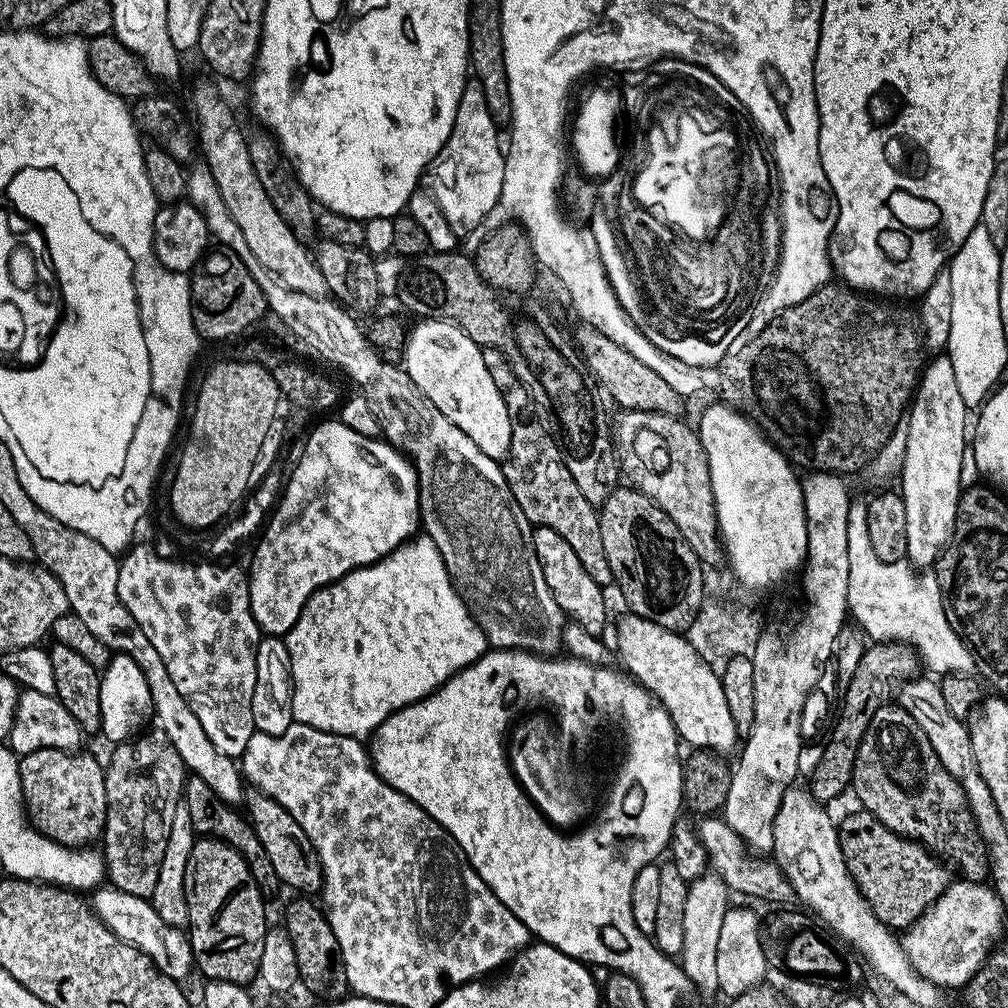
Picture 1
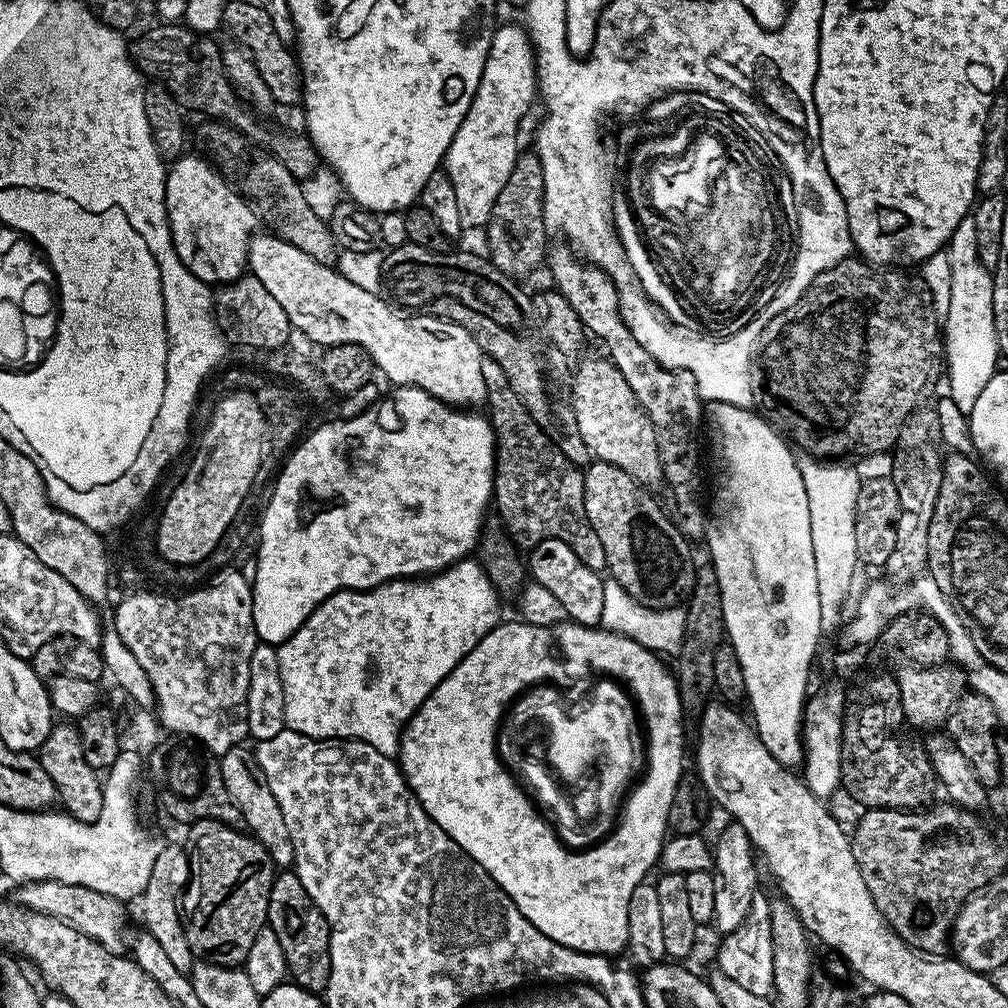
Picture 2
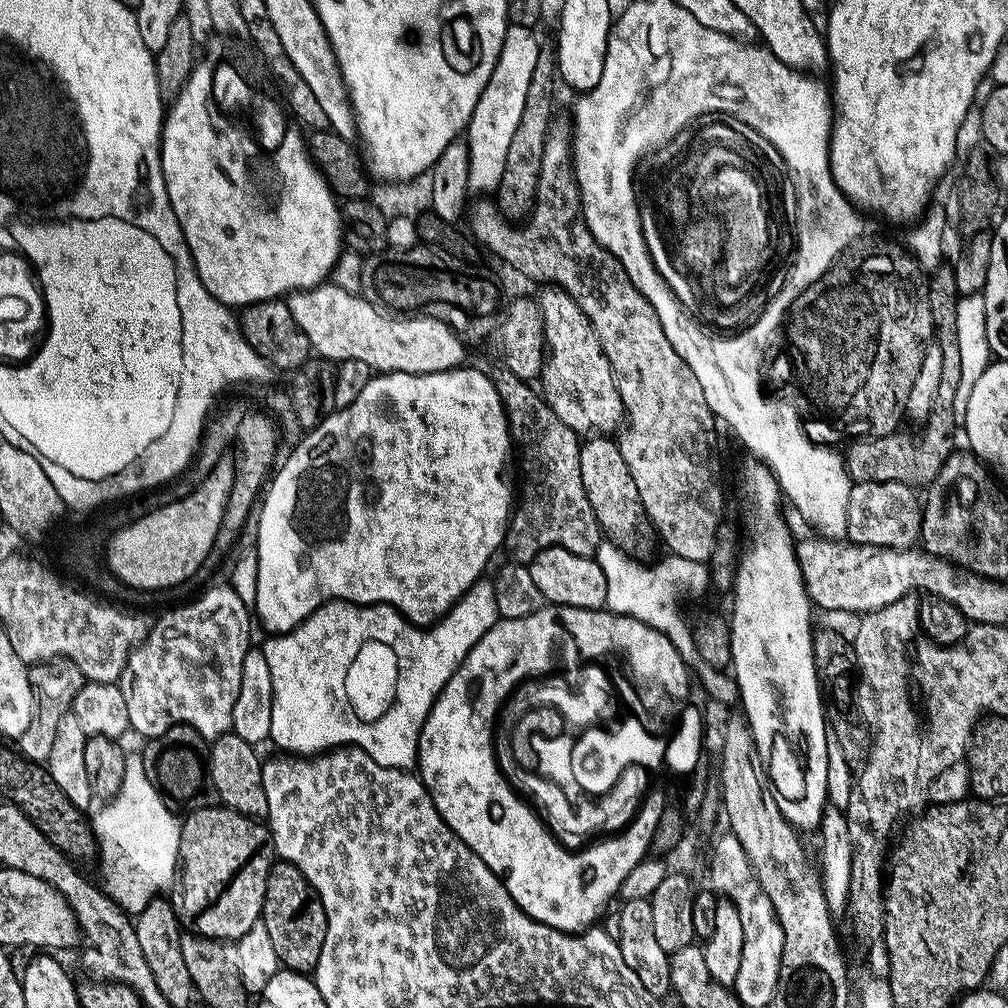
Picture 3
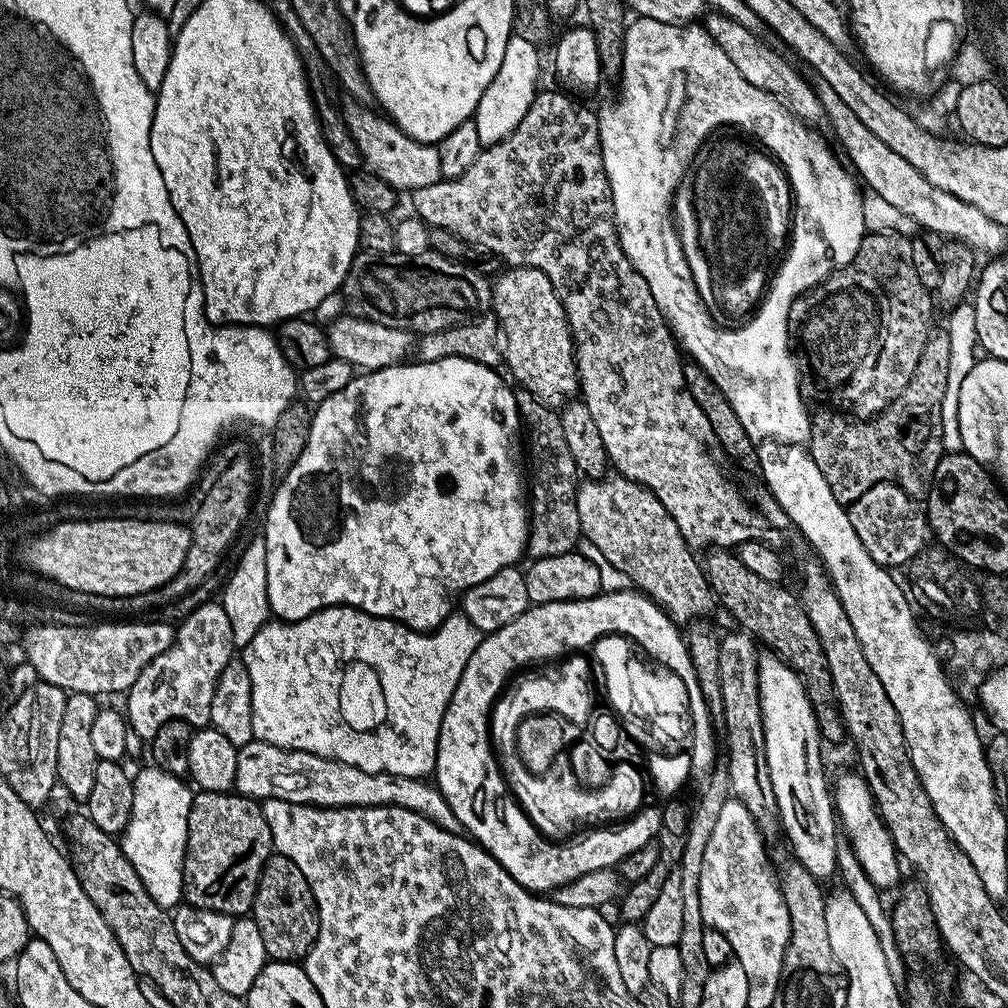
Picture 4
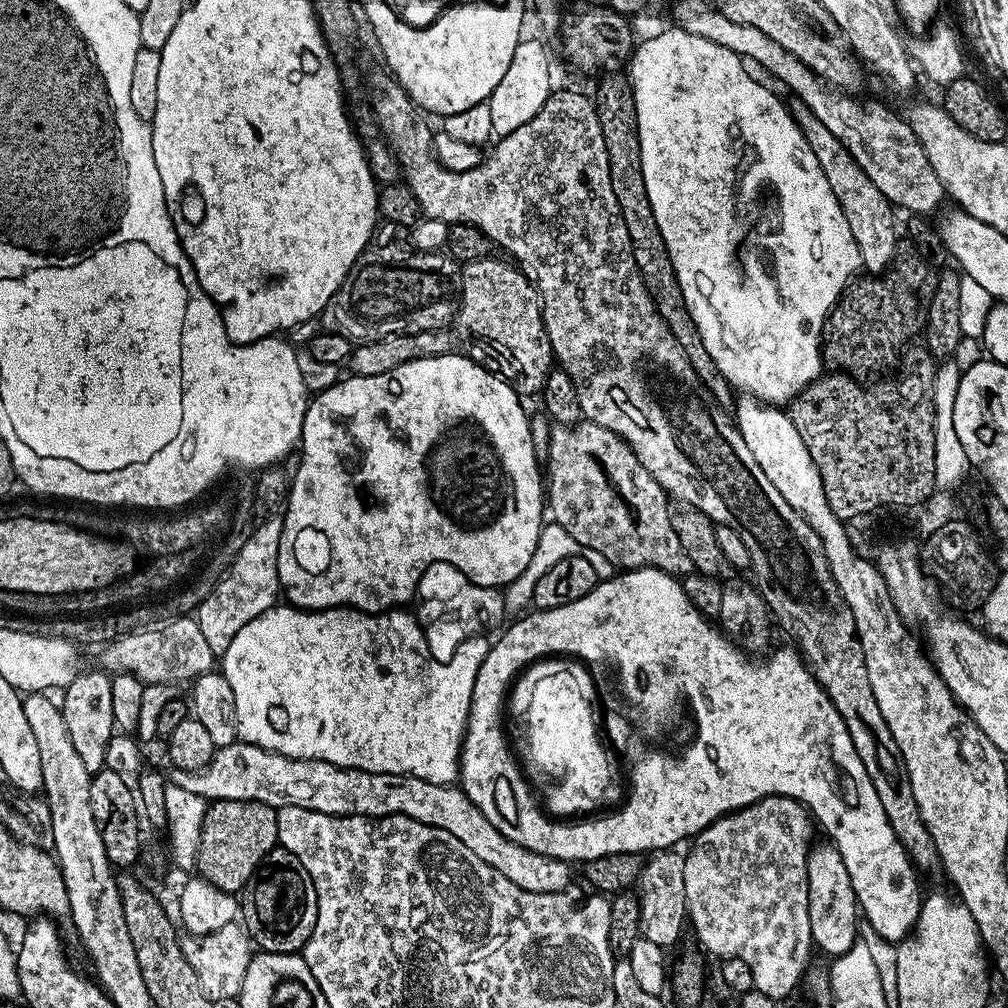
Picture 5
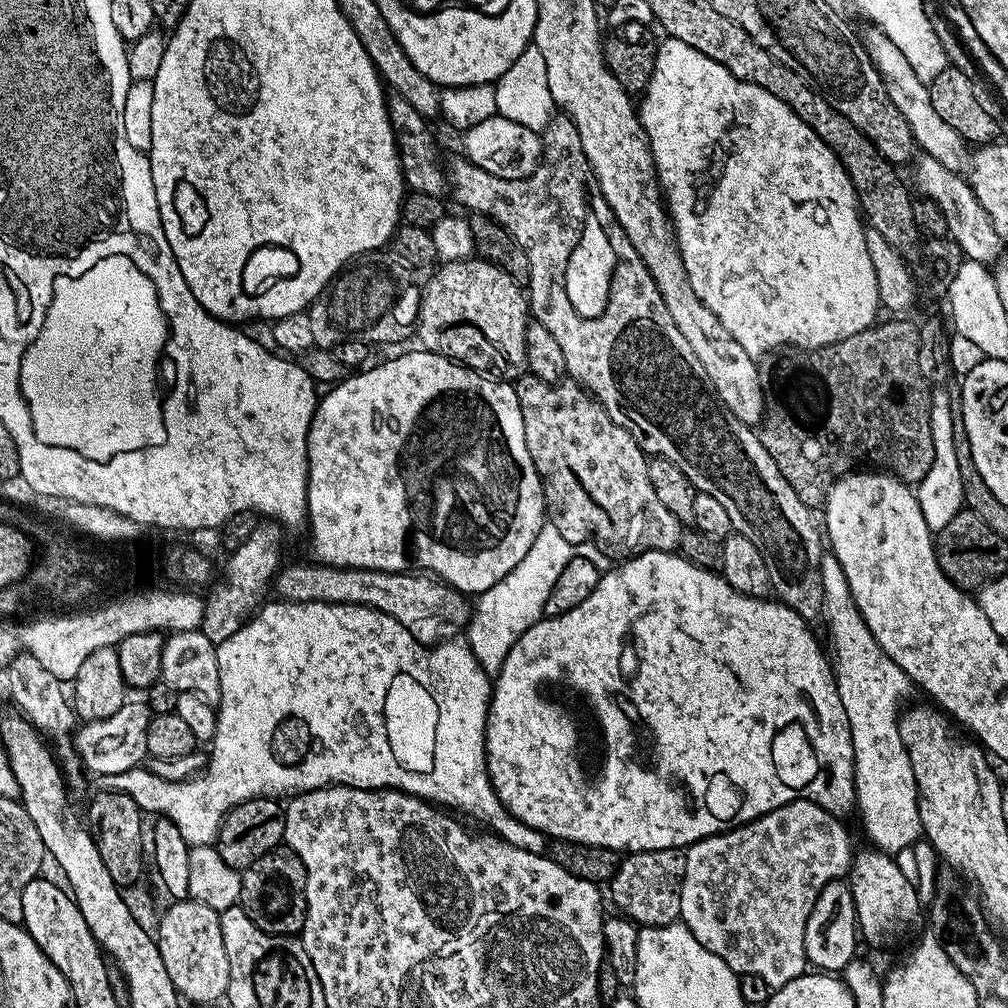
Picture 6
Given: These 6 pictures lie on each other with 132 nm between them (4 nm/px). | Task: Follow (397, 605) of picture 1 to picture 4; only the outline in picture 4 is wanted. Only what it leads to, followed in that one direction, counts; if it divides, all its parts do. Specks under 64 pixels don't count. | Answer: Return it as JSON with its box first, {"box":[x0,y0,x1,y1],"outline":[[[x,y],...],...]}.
{"box":[242,606,482,777],"outline":[[[347,606],[323,608],[306,618],[291,622],[265,622],[254,634],[254,638],[250,639],[249,644],[242,649],[242,659],[250,674],[252,686],[254,737],[279,748],[302,750],[318,754],[322,758],[346,762],[350,766],[358,766],[358,770],[385,772],[395,776],[431,777],[436,767],[438,734],[442,718],[446,714],[446,706],[454,694],[454,686],[458,686],[458,678],[462,678],[462,670],[466,670],[466,662],[470,662],[470,654],[474,654],[481,639],[482,633],[476,629],[474,622],[470,622],[470,618],[463,614],[449,614],[439,628],[431,632],[415,632],[414,629],[398,624],[394,620],[383,616],[371,616],[369,612]]]}

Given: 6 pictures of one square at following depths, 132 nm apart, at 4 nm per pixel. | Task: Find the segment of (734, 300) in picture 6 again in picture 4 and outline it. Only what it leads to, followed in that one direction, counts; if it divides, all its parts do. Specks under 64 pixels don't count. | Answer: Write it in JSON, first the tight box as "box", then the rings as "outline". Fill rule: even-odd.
{"box":[598,16,862,442],"outline":[[[645,16],[639,17],[635,22],[637,24],[629,23],[626,28],[626,47],[624,49],[624,57],[622,58],[622,70],[618,77],[618,85],[620,84],[620,104],[610,105],[604,113],[601,111],[598,116],[600,121],[600,142],[604,153],[604,169],[608,175],[608,183],[612,185],[612,209],[616,215],[618,239],[622,250],[630,258],[630,262],[643,271],[646,282],[652,288],[654,302],[659,304],[661,312],[666,314],[668,326],[674,330],[674,335],[677,341],[682,345],[683,351],[685,353],[692,352],[691,359],[699,362],[703,368],[708,369],[708,373],[715,379],[718,390],[722,390],[726,394],[726,398],[731,400],[734,406],[734,414],[740,416],[742,426],[746,426],[746,430],[751,434],[753,441],[807,442],[812,433],[812,416],[808,414],[804,416],[806,397],[803,392],[798,390],[798,360],[793,353],[792,356],[788,353],[788,344],[790,348],[788,309],[796,300],[797,296],[803,296],[806,290],[815,288],[820,281],[835,272],[838,266],[850,263],[852,258],[858,254],[862,239],[862,221],[860,218],[861,193],[859,191],[857,193],[852,192],[853,177],[851,175],[849,175],[850,177],[844,176],[843,170],[836,168],[836,160],[828,153],[827,146],[820,144],[818,137],[811,136],[811,134],[808,133],[811,131],[809,131],[801,121],[797,120],[783,104],[780,104],[774,99],[773,96],[766,96],[762,90],[750,86],[750,82],[746,82],[746,78],[742,78],[742,74],[738,74],[738,70],[734,70],[730,58],[724,56],[724,52],[721,48],[717,48],[716,43],[710,39],[707,31],[700,29],[699,32],[699,30],[696,29],[697,25],[695,23],[659,24],[658,22],[654,22],[654,18],[646,18]],[[724,120],[732,120],[732,124],[736,128],[749,128],[749,130],[761,140],[759,143],[786,169],[788,182],[794,193],[794,231],[791,233],[790,243],[787,245],[786,255],[783,257],[783,260],[785,259],[784,265],[781,266],[780,273],[778,273],[778,268],[775,275],[771,277],[770,287],[765,291],[763,301],[759,307],[757,307],[754,318],[749,319],[746,326],[733,328],[731,330],[725,330],[719,327],[716,321],[709,317],[708,307],[700,303],[700,295],[697,294],[695,288],[693,288],[691,279],[686,278],[683,271],[680,271],[681,273],[676,272],[674,265],[668,264],[668,236],[664,233],[667,228],[670,228],[670,201],[675,197],[678,187],[676,175],[683,170],[684,160],[690,159],[689,161],[691,161],[693,159],[692,152],[697,151],[696,153],[699,153],[701,151],[700,136],[706,135],[708,128],[722,127]]]}

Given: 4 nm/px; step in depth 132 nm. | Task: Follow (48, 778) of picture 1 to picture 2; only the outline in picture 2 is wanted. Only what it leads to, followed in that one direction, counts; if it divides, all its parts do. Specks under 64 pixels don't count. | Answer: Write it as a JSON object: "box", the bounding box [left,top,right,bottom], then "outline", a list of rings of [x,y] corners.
{"box":[38,722,104,824],"outline":[[[72,722],[60,723],[53,727],[46,742],[42,742],[38,750],[38,759],[46,774],[50,774],[50,782],[54,782],[59,803],[64,803],[63,811],[75,820],[89,824],[98,818],[98,814],[102,814],[104,786],[97,769],[91,768],[82,754],[79,727]]]}

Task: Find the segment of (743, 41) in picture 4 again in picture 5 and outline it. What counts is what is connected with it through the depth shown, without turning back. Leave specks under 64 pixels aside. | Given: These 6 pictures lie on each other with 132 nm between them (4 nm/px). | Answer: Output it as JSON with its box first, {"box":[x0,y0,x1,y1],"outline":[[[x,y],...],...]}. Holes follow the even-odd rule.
{"box":[790,99,896,274],"outline":[[[793,99],[790,104],[791,119],[796,121],[796,127],[802,130],[804,143],[810,146],[812,158],[818,162],[820,175],[826,178],[828,190],[834,194],[836,206],[842,210],[844,223],[850,226],[852,240],[858,242],[858,254],[863,271],[868,274],[883,274],[889,271],[892,259],[896,256],[896,216],[894,205],[885,198],[882,190],[870,182],[870,178],[854,162],[848,152],[848,147],[798,99]],[[893,212],[893,213],[892,213]],[[868,271],[868,272],[867,272]]]}

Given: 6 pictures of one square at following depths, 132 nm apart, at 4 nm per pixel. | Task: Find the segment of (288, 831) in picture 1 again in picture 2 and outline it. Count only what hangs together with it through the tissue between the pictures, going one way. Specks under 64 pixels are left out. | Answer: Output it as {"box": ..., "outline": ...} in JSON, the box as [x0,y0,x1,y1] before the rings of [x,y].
{"box":[220,746,293,870],"outline":[[[237,746],[226,750],[220,757],[222,782],[226,782],[226,791],[234,806],[244,819],[243,827],[270,854],[277,869],[284,870],[293,863],[292,840],[288,837],[286,822],[282,818],[282,810],[266,782],[266,774],[262,774],[262,766],[258,766],[255,751],[248,746]]]}

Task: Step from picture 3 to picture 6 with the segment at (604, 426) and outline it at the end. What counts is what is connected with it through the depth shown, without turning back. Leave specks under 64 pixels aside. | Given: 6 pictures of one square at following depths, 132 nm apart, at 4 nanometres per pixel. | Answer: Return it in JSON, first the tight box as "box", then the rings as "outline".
{"box":[414,258,530,382],"outline":[[[479,258],[441,263],[432,274],[428,285],[425,283],[422,288],[420,314],[414,329],[415,335],[420,335],[419,347],[425,352],[463,361],[481,374],[499,374],[508,382],[525,375],[530,300],[514,277]]]}

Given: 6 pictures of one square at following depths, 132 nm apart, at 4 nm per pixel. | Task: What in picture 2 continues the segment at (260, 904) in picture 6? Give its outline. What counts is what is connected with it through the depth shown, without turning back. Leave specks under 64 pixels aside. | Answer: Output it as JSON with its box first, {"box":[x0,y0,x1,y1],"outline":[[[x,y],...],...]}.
{"box":[267,870,330,994],"outline":[[[280,870],[272,881],[268,903],[267,927],[278,934],[282,954],[286,954],[286,966],[291,983],[305,988],[307,992],[323,994],[330,982],[330,930],[322,910],[306,894],[306,886],[296,877],[295,871]]]}

